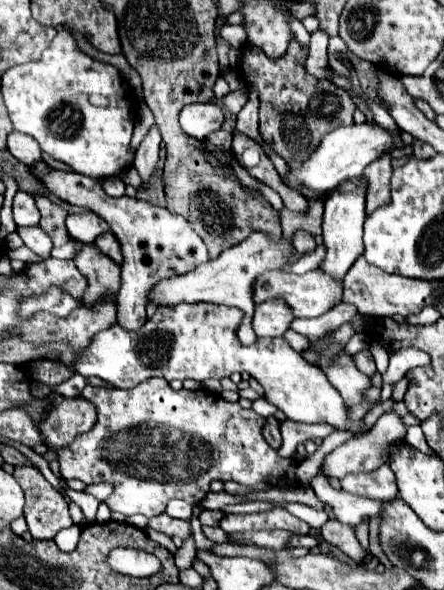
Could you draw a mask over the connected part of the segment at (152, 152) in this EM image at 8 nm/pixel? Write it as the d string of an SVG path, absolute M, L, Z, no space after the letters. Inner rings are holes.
M152 125L152 129L148 131L148 135L144 137L144 141L140 143L140 147L136 149L136 157L134 157L134 167L138 169L142 181L146 183L150 173L156 167L158 161L158 151L160 151L160 143L162 143L162 135L158 133L158 125Z

